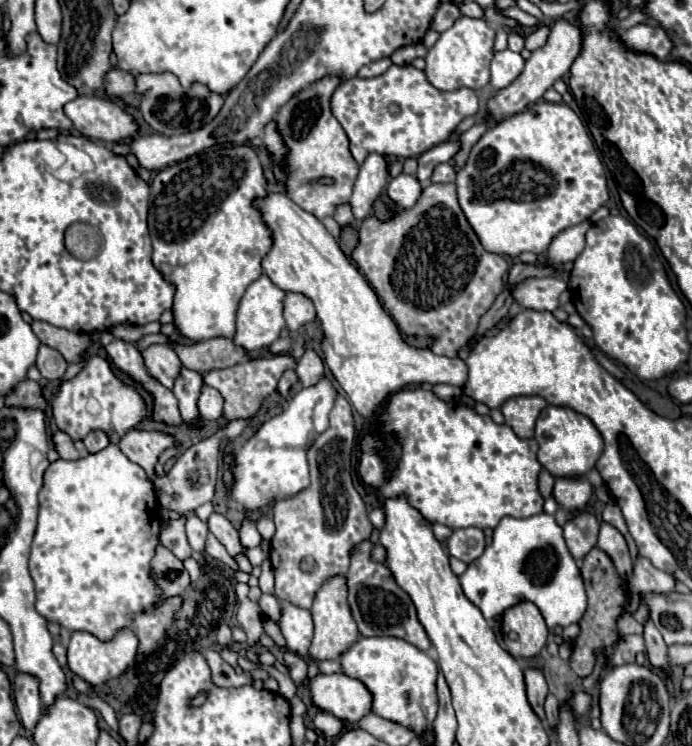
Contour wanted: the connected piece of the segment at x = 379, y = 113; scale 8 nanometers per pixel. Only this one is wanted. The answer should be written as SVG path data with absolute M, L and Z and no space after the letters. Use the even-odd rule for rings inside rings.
M393 64L381 76L345 80L333 94L331 108L349 136L355 162L361 166L371 152L413 158L449 140L459 122L479 110L479 98L471 88L457 88L451 92L437 90L423 70L417 70L411 64ZM393 104L399 106L399 114L391 112Z

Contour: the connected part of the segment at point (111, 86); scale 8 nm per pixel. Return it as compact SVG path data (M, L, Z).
M109 70L105 76L107 82L107 94L109 96L123 96L131 94L133 104L137 104L137 94L135 94L135 78L123 70Z

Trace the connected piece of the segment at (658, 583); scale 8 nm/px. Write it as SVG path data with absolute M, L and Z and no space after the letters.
M637 558L633 564L633 578L629 580L629 590L639 592L671 592L675 578L667 572L657 570L647 558Z

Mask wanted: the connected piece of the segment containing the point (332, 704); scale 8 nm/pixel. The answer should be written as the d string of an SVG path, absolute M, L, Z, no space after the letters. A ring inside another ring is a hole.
M317 674L309 682L309 698L319 710L331 712L347 722L357 722L369 714L369 692L365 686L345 674Z

